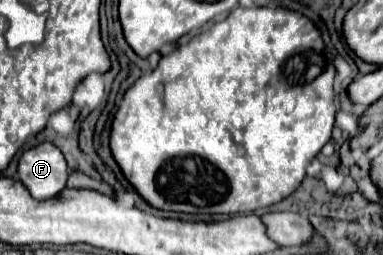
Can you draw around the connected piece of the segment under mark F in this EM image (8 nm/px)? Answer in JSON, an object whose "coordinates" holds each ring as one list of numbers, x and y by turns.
{"coordinates":[[49,141,27,149,19,157,17,177,35,199,55,197,59,191,65,189,67,175,69,173,63,153]]}

